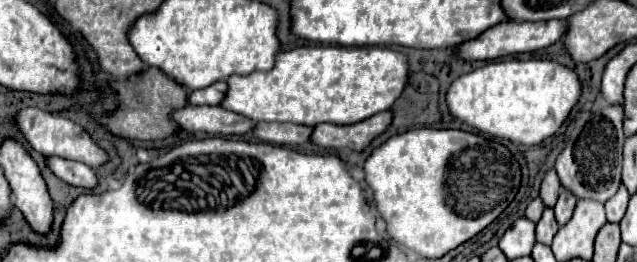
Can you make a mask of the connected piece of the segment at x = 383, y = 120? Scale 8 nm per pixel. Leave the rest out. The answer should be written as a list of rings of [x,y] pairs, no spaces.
[[[390,111],[376,113],[368,117],[368,121],[360,121],[356,125],[334,125],[334,123],[320,123],[314,127],[310,141],[314,145],[326,149],[342,149],[352,147],[354,151],[362,151],[376,135],[386,131],[392,121]]]

